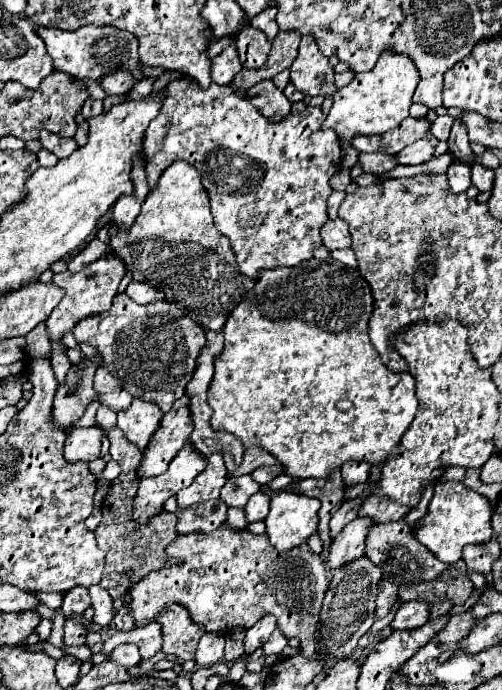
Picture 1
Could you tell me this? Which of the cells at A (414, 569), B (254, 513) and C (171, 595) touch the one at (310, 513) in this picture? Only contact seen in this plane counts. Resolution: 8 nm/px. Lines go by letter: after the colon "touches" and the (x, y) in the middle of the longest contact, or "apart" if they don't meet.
A: apart
B: touches (268, 508)
C: touches (282, 550)

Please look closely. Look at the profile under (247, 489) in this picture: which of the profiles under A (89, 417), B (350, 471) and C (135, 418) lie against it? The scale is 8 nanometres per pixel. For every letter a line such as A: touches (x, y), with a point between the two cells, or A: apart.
A: apart
B: apart
C: apart

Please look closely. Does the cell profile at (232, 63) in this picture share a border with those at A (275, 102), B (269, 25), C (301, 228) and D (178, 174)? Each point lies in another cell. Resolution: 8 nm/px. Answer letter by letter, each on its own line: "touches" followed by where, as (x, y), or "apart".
A: apart
B: apart
C: touches (220, 84)
D: apart

